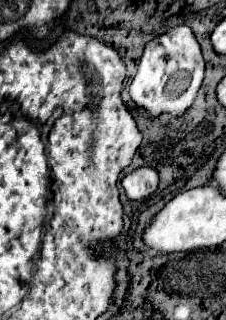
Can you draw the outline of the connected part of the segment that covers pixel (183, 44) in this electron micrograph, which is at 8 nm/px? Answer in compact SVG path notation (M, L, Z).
M179 25L145 45L137 73L129 85L129 95L137 107L143 107L153 117L161 113L181 117L193 105L203 83L203 73L205 61L195 35L187 25Z

